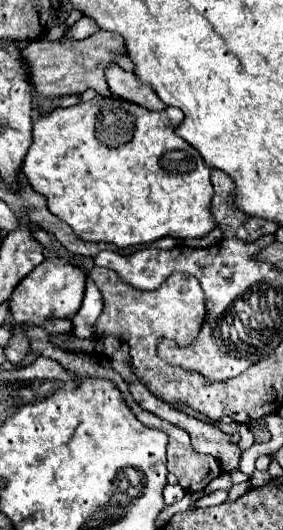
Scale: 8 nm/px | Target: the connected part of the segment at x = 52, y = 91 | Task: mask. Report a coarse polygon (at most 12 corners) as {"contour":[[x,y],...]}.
{"contour":[[123,38],[35,40],[23,50],[41,98],[111,96],[103,70]]}

